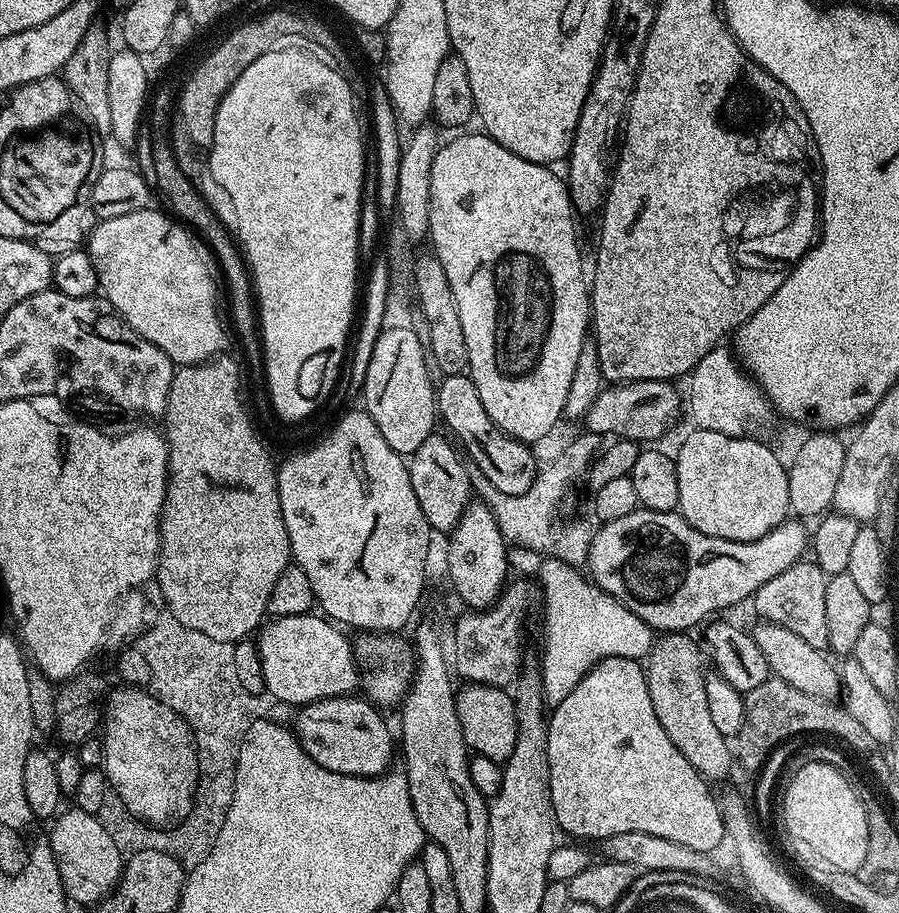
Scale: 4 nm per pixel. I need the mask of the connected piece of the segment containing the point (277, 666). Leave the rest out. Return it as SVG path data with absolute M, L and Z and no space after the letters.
M320 614L275 618L265 623L259 633L261 636L260 640L258 639L258 647L262 658L262 678L267 695L277 696L284 704L303 706L313 704L316 700L355 693L360 688L360 670L356 663L354 644L339 631L343 632L333 621Z

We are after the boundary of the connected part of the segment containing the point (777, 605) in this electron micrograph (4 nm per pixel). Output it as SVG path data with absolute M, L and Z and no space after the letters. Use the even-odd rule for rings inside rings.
M802 558L790 570L782 570L770 582L762 582L758 586L755 596L751 597L750 604L756 607L761 621L786 626L798 638L810 642L810 646L824 650L828 648L828 631L826 630L826 582L824 575L816 563L811 559Z

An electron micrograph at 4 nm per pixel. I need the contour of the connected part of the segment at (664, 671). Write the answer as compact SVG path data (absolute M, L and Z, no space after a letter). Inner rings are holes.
M665 633L654 643L646 658L645 676L654 714L666 736L674 743L696 772L715 782L724 779L734 768L734 752L729 739L715 729L707 705L706 671L697 644L687 633Z

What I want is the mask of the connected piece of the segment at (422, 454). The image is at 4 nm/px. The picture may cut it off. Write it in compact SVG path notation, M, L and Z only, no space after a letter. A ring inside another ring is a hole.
M434 434L430 438L426 438L426 442L422 442L422 446L418 446L418 450L414 450L414 454L407 461L407 466L410 474L410 486L414 486L418 506L422 506L422 514L426 514L429 528L437 533L448 534L468 509L474 491L469 476L469 465L462 459L457 445L447 435L444 436Z

